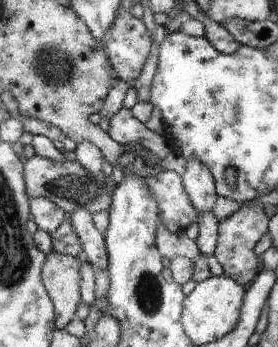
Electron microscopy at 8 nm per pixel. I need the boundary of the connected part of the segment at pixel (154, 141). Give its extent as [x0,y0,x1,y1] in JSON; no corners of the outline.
[107,108,175,162]

